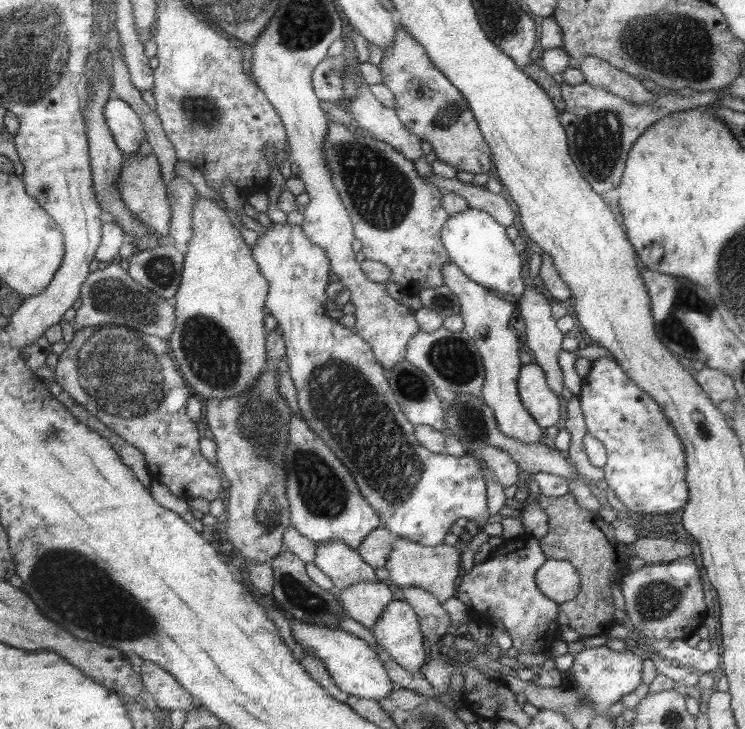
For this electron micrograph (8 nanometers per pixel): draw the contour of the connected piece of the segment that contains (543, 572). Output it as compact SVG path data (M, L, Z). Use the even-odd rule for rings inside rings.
M546 559L534 579L542 594L559 605L578 597L581 588L578 571L567 561Z

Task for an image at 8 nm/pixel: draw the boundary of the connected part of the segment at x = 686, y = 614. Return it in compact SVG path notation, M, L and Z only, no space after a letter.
M689 557L677 558L669 563L644 564L643 567L633 572L622 575L620 581L621 594L625 600L625 614L629 617L634 630L638 632L638 640L684 640L698 632L699 624L705 616L703 592L699 584L699 570L689 560Z

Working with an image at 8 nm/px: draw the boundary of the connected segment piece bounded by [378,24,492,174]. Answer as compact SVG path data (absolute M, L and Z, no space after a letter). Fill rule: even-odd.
M397 25L394 41L382 52L379 62L381 82L394 96L394 111L399 123L419 141L429 142L435 157L455 169L471 174L489 173L491 158L489 144L483 142L474 114L469 112L466 98L449 79L438 70L426 50L407 32Z

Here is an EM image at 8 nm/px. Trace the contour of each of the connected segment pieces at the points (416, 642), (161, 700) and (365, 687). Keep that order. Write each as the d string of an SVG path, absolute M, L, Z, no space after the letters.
M395 600L383 610L381 617L375 627L370 630L374 635L375 642L385 651L389 658L399 664L405 672L409 674L419 674L421 664L425 666L426 652L423 650L423 642L421 642L421 632L417 626L417 618L415 618L414 610L409 603L405 601Z
M143 661L139 671L142 686L154 698L159 709L193 712L201 706L195 706L192 696L165 670L154 663Z
M290 620L289 624L291 626L289 631L291 631L291 637L295 643L304 652L310 652L315 656L315 659L319 659L323 663L339 690L346 692L349 696L376 701L390 693L393 682L386 674L382 660L379 660L373 647L367 644L365 640L343 630L331 630L294 620Z

